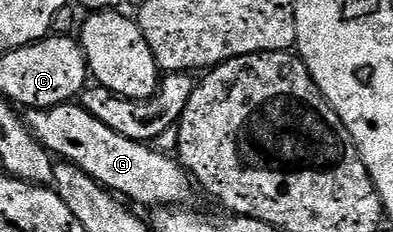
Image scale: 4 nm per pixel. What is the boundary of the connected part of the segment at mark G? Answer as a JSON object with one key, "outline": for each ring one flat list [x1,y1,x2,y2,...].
{"outline":[[79,103,31,109,27,113,26,123,36,135,36,140,42,142,42,146,53,157,78,166,103,188,127,198,133,205,184,206,192,196,194,181,181,166,179,159,163,152,155,152,147,143,114,134,110,126,102,126,102,122,81,108]]}

